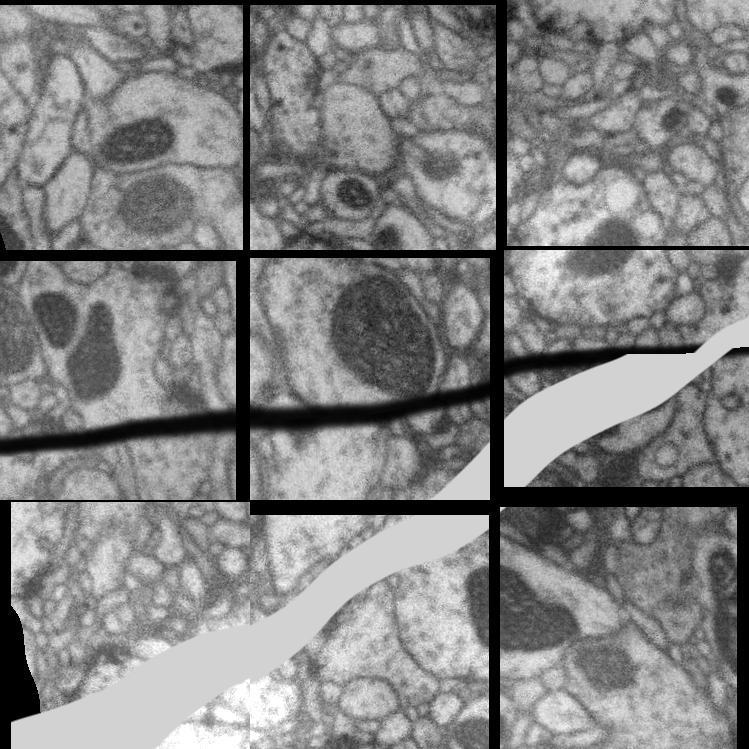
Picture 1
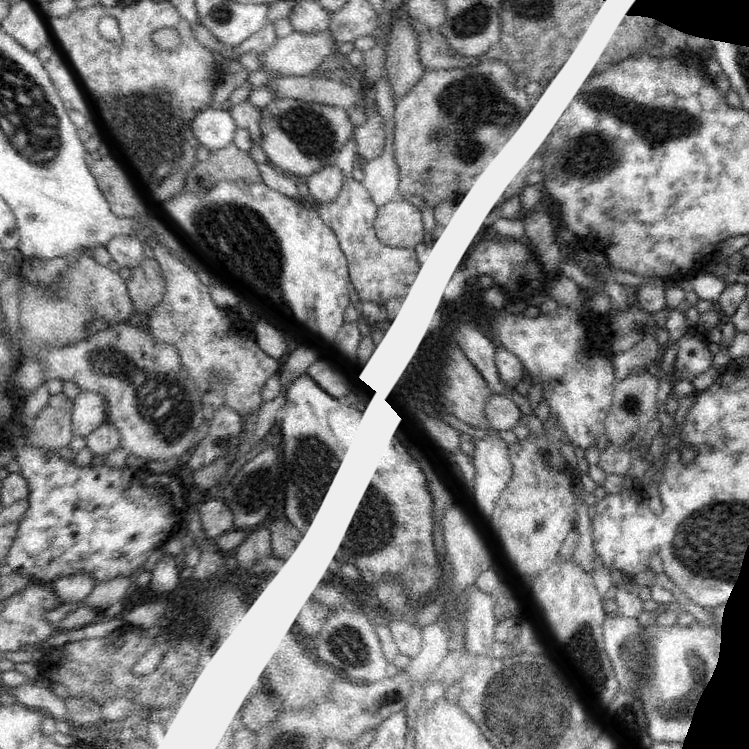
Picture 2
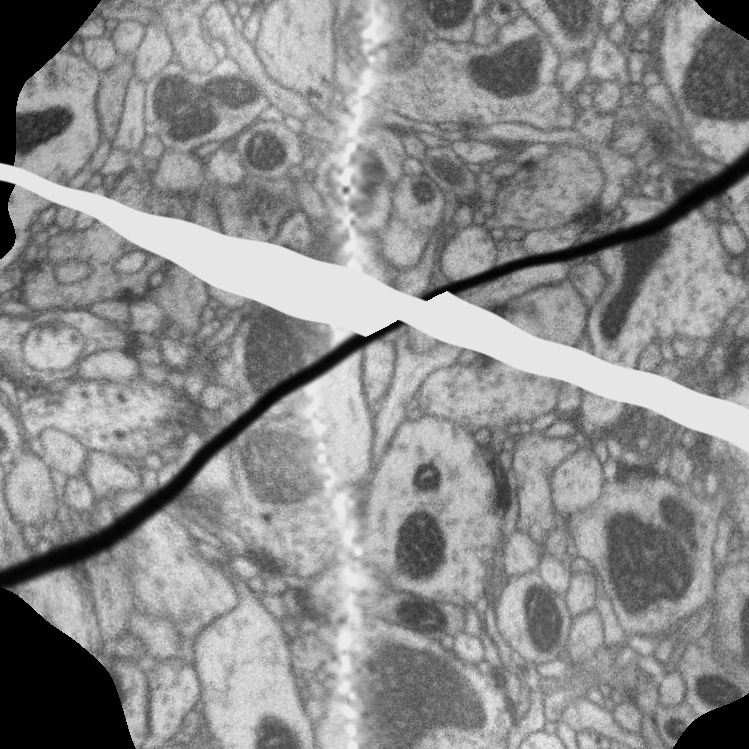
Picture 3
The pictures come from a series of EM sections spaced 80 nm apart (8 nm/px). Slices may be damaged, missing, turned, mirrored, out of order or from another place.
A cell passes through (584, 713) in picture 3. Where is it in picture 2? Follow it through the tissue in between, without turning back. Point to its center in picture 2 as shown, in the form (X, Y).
(296, 54)

